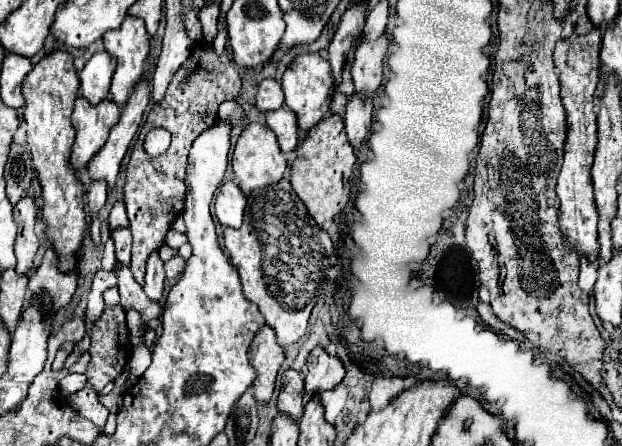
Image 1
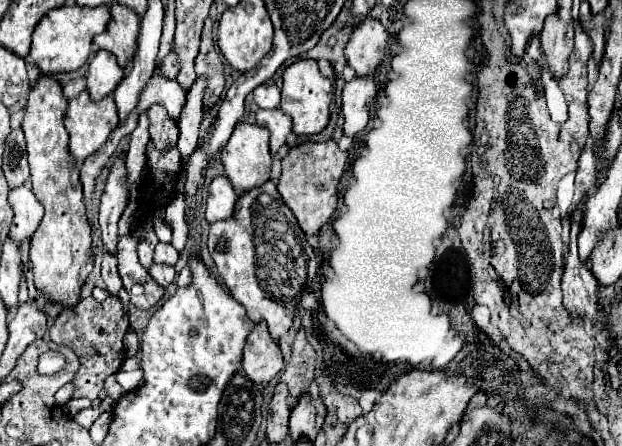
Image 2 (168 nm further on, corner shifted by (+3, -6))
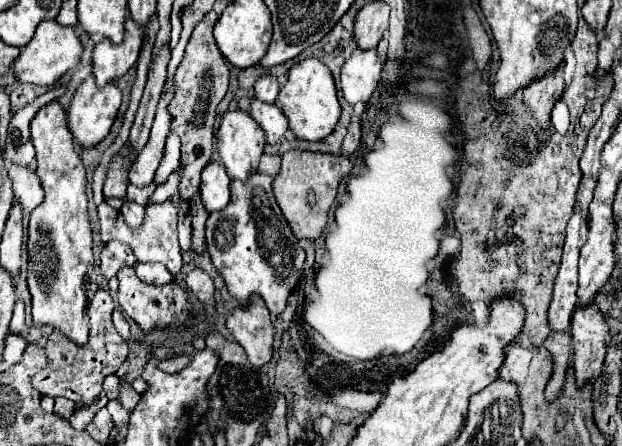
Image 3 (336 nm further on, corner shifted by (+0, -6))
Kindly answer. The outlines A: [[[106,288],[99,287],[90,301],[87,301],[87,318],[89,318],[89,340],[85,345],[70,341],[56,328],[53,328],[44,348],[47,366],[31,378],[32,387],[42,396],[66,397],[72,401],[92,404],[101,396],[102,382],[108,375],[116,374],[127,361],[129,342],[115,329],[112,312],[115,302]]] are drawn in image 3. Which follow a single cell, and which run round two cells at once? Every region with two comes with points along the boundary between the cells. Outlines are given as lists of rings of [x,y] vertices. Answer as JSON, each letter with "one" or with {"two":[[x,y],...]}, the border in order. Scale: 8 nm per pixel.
{"A":"one"}

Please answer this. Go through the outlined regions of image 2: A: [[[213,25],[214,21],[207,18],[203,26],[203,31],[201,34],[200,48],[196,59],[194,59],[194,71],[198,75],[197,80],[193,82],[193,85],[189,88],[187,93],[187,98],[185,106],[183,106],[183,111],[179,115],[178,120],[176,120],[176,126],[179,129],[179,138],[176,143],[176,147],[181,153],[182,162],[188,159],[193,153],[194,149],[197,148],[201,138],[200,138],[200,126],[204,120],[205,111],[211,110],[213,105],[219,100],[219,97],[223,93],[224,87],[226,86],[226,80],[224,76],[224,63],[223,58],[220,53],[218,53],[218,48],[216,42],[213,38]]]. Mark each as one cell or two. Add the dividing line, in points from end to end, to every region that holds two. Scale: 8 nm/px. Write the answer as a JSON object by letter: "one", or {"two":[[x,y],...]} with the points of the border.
{"A":{"two":[[198,76],[203,75],[207,79],[207,86],[202,96],[203,108],[205,110]]}}

